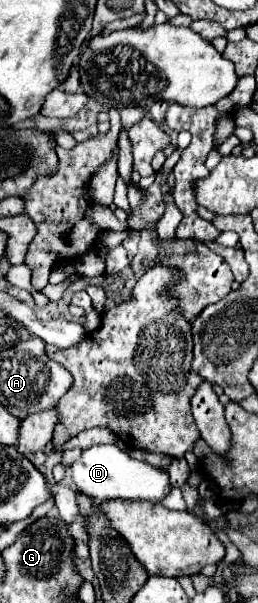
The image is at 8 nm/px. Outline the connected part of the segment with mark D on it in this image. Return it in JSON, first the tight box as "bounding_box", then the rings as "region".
{"bounding_box":[71,445,169,501],"region":[[[95,445],[83,451],[83,455],[71,463],[71,477],[77,485],[79,493],[103,501],[103,499],[147,499],[147,501],[161,501],[169,495],[169,475],[159,469],[151,467],[143,461],[137,461],[123,453],[117,445]]]}

